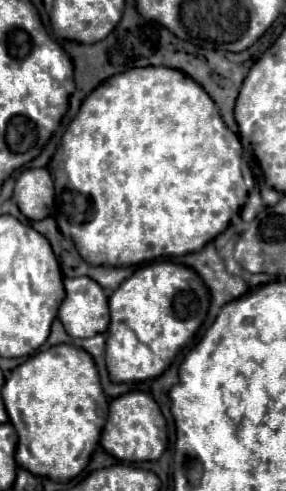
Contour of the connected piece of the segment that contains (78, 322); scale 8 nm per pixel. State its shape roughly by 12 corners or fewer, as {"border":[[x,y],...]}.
{"border":[[65,278],[59,320],[69,336],[109,326],[107,296],[91,278]]}

